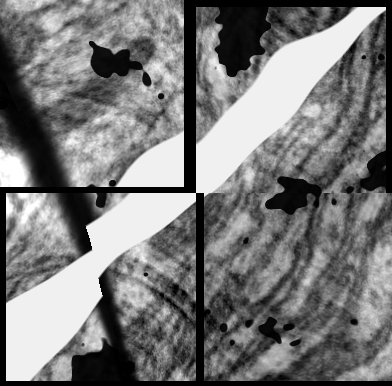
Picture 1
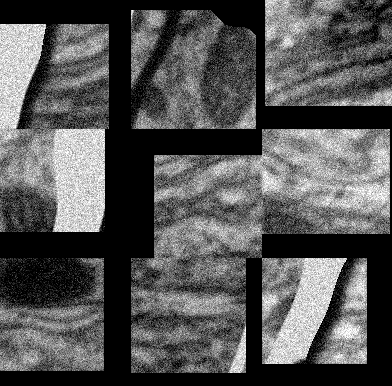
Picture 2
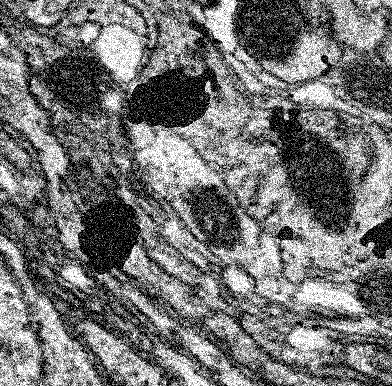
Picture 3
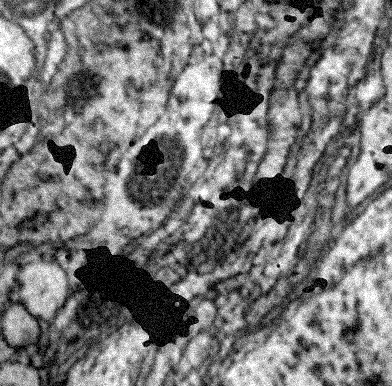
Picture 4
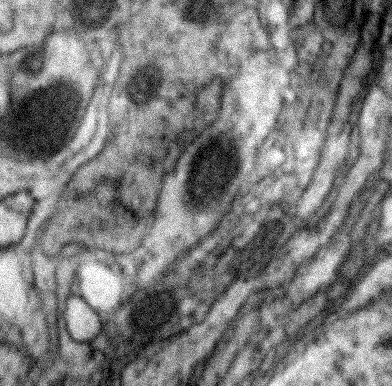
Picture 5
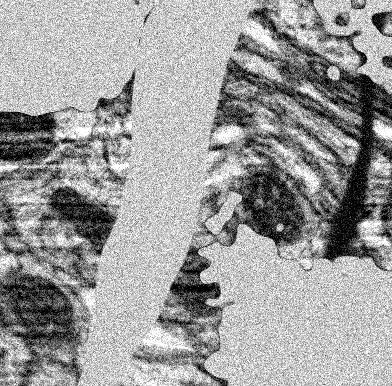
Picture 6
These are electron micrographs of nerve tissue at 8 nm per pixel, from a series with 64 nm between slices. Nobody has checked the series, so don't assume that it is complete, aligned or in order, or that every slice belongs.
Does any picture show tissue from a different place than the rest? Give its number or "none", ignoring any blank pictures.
none

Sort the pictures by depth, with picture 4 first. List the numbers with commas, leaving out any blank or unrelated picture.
4, 5, 2, 1, 6, 3

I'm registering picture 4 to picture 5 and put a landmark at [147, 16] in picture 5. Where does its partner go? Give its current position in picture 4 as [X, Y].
[95, 7]

